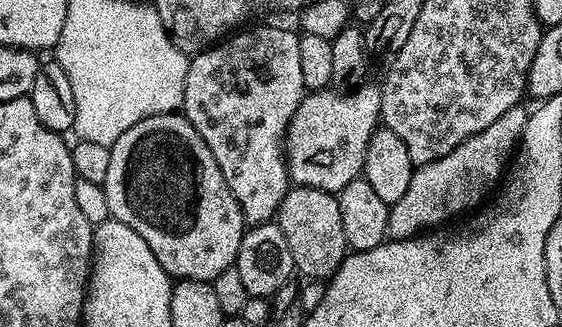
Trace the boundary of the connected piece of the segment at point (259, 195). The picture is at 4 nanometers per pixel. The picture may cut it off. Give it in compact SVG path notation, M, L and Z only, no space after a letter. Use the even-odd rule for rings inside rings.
M253 28L250 32L241 30L234 38L218 42L211 48L205 48L190 59L187 66L187 82L183 90L181 108L185 119L195 126L199 138L207 142L211 158L219 162L231 194L243 210L246 225L270 223L276 217L283 198L288 194L291 181L289 165L283 147L289 130L289 121L299 102L307 95L303 82L303 69L299 63L299 42L301 36L289 28Z

